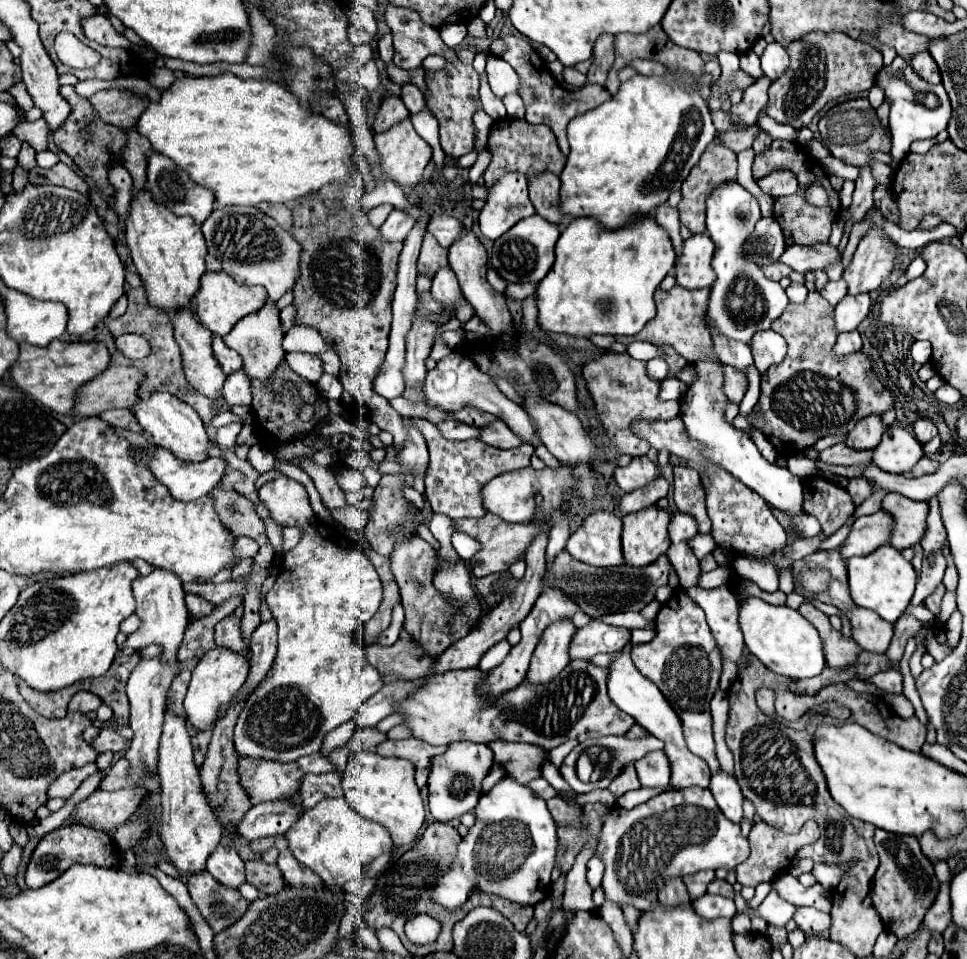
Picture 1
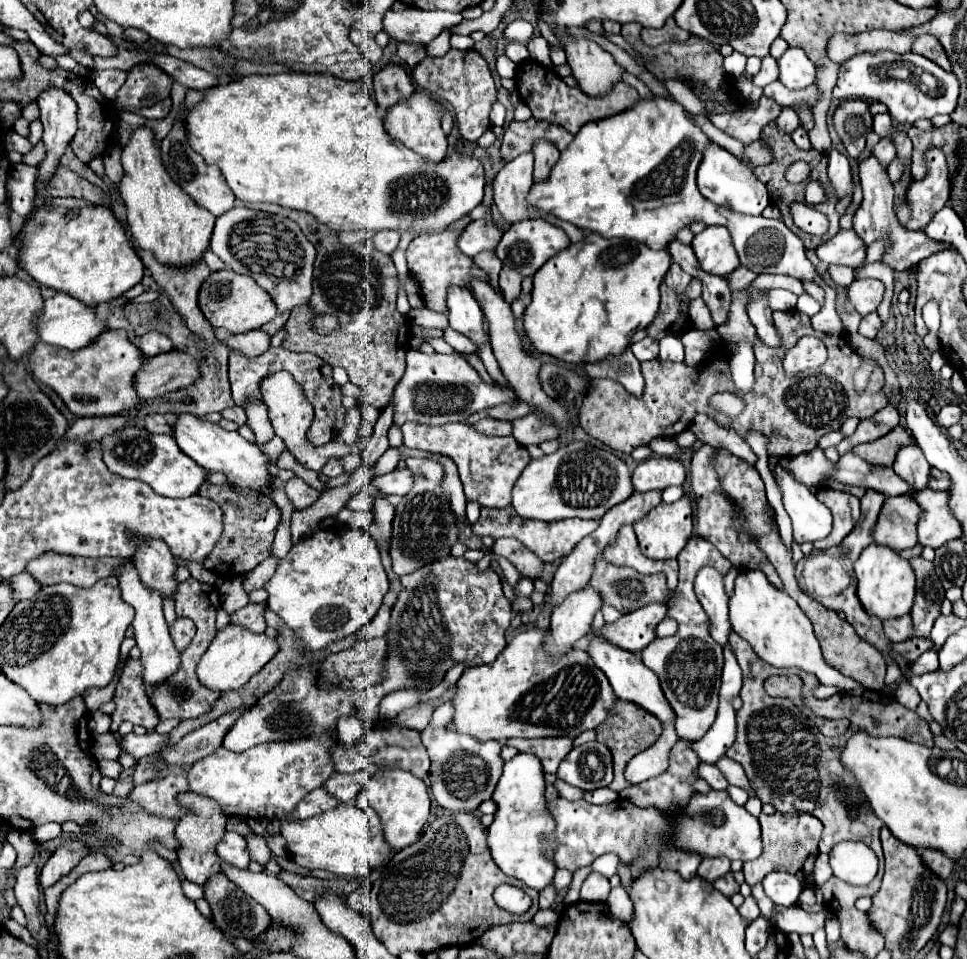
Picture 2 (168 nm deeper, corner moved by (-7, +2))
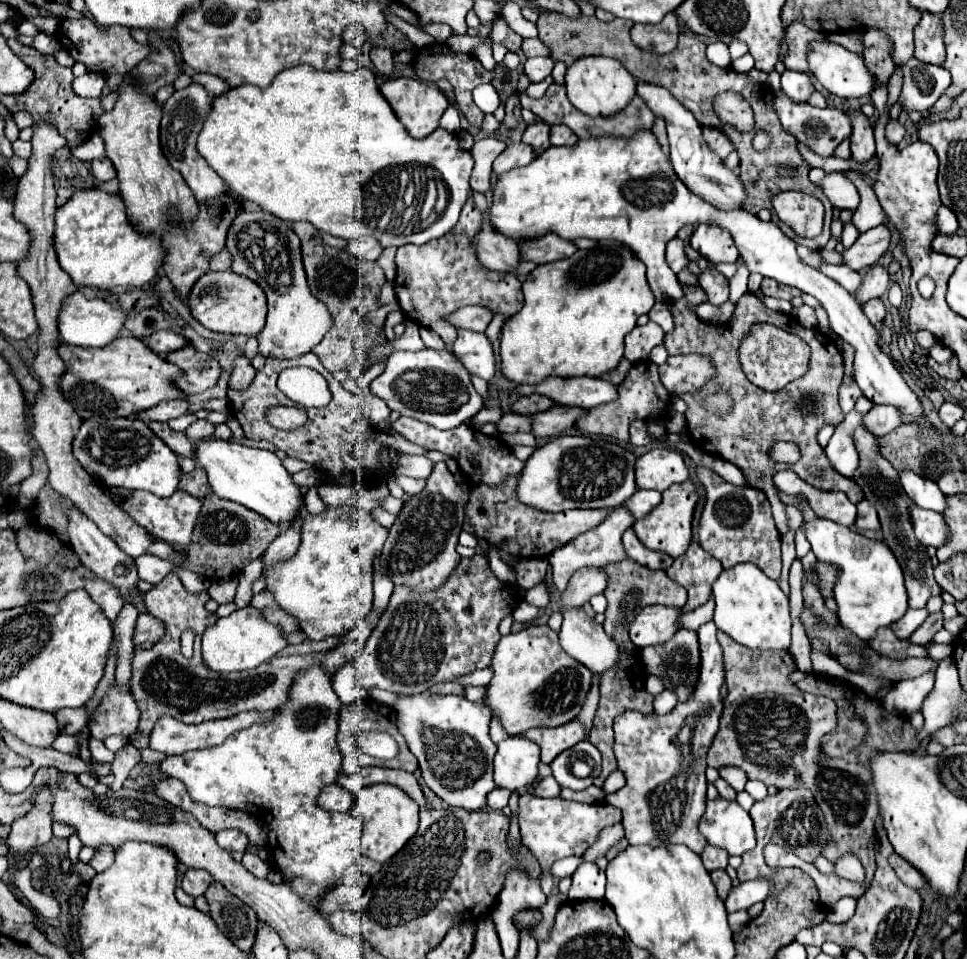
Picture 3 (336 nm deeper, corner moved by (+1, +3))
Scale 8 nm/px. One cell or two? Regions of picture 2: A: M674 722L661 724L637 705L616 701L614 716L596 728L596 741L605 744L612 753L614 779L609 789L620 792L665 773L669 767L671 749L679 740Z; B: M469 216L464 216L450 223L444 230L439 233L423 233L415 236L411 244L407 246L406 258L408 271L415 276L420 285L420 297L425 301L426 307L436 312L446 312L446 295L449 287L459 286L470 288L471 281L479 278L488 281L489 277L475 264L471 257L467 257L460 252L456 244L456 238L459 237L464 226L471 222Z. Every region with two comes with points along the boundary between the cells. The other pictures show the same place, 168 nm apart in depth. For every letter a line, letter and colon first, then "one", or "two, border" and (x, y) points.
A: two, border (662, 724), (662, 730), (654, 742), (635, 754), (625, 765), (624, 776), (633, 784)
B: one

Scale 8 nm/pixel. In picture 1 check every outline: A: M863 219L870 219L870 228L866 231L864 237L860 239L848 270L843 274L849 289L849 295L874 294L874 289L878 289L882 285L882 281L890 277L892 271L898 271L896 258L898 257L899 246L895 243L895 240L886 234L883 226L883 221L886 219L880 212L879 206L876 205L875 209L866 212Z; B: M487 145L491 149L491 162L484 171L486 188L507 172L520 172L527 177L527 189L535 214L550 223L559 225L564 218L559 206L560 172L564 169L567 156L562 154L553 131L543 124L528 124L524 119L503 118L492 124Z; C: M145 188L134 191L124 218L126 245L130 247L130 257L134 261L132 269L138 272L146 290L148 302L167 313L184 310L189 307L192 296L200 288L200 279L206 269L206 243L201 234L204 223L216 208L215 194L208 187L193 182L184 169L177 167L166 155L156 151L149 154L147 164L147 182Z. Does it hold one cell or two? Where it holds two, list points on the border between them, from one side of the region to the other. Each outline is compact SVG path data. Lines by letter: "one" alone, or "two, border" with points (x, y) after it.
A: one
B: two, border (558, 175), (550, 171), (543, 171), (527, 178)
C: two, border (145, 187), (156, 201), (163, 203), (175, 214), (191, 216), (200, 224)

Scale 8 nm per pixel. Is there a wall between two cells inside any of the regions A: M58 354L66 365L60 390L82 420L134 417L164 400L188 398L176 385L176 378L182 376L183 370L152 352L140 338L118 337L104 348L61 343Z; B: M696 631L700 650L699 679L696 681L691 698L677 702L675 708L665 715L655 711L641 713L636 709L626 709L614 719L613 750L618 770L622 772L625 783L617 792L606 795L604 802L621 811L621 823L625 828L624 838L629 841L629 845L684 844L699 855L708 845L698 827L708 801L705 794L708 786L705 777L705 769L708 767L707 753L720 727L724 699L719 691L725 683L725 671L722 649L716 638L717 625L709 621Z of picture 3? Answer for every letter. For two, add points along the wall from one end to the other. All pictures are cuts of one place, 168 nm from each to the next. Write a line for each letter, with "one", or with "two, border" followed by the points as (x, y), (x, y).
A: one
B: one

